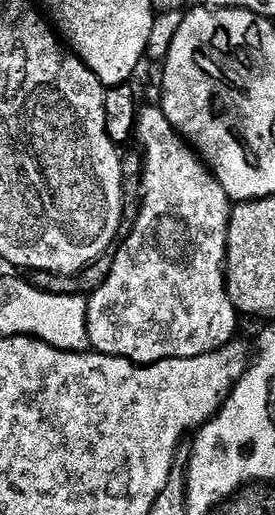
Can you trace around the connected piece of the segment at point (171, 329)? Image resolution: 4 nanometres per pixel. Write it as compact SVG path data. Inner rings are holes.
M142 108L137 115L135 141L141 144L141 153L145 156L145 170L141 173L141 210L133 221L133 230L125 242L122 240L116 246L113 253L113 266L111 275L88 298L89 310L87 311L87 331L89 332L90 346L96 352L105 353L108 357L122 357L128 361L134 361L136 365L153 365L157 361L167 359L187 359L207 355L215 349L222 349L223 346L234 340L237 329L239 314L237 308L231 303L229 292L225 286L225 256L227 255L227 231L229 230L229 214L231 202L223 191L223 187L213 176L208 165L197 156L188 141L178 133L177 129L167 119L164 109Z

